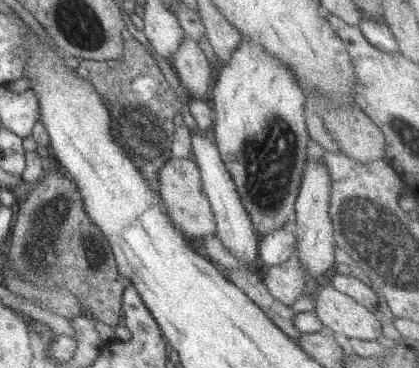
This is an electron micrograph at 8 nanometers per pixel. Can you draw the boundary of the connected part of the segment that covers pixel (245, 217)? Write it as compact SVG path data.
M191 130L191 150L193 160L198 165L202 177L203 192L207 195L214 212L215 222L217 222L215 235L243 264L247 264L252 272L256 271L258 269L256 260L259 260L258 239L260 236L253 229L251 217L238 196L235 182L223 163L219 149L211 137L203 136L203 131Z

